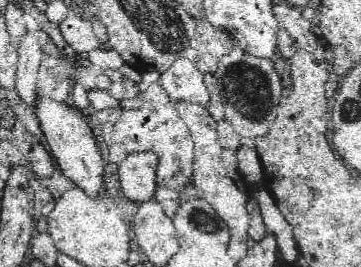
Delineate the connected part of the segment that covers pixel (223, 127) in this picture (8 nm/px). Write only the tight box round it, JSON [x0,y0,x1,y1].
[218,119,240,151]

